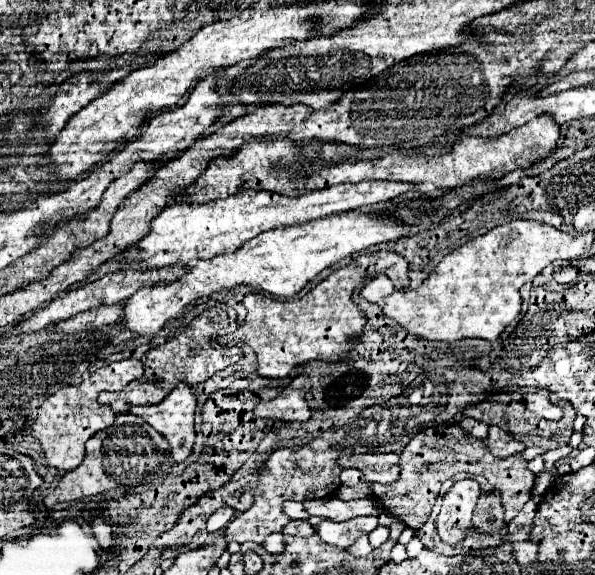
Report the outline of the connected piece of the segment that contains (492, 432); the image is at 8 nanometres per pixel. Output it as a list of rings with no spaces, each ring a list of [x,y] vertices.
[[[490,426],[488,430],[488,438],[484,440],[484,444],[488,446],[488,450],[498,456],[498,458],[508,458],[514,456],[518,452],[522,452],[526,446],[522,442],[518,442],[514,436],[506,434],[504,430],[500,430],[498,426]]]

